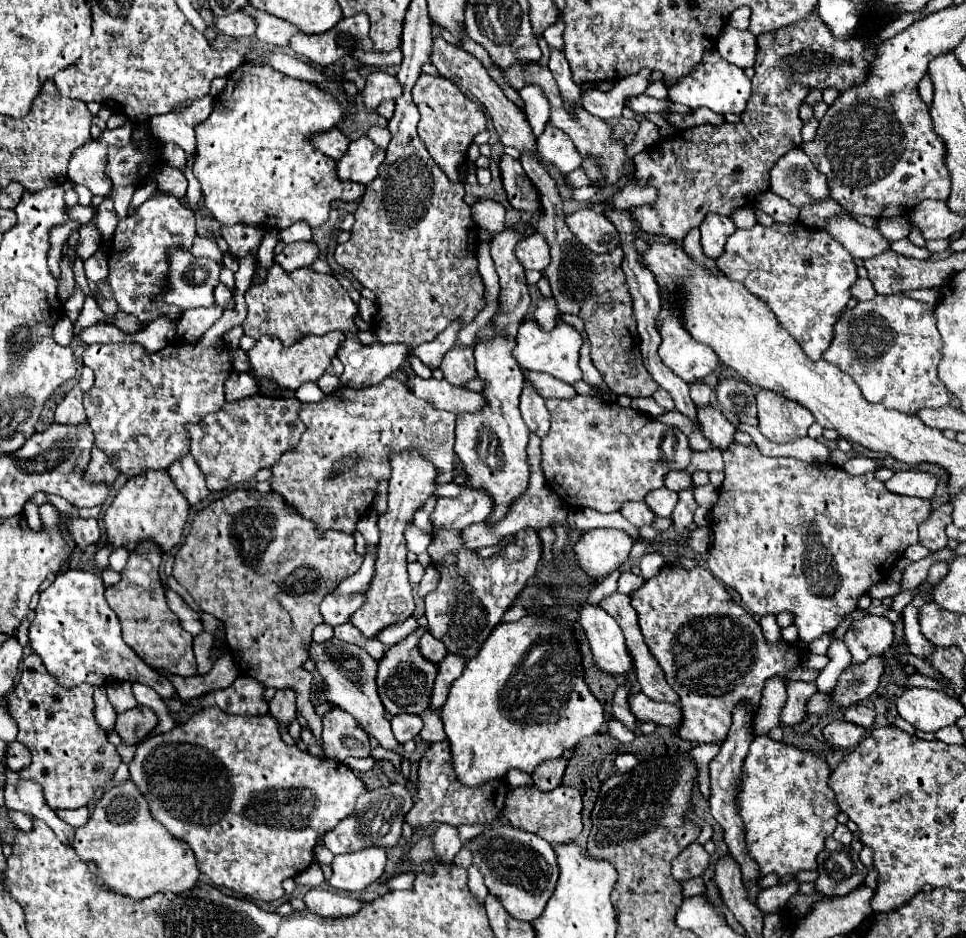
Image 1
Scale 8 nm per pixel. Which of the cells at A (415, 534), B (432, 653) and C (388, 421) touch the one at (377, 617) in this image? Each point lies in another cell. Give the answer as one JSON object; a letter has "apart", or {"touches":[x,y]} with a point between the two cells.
{"A":{"touches":[405,538]},"B":"apart","C":{"touches":[410,450]}}

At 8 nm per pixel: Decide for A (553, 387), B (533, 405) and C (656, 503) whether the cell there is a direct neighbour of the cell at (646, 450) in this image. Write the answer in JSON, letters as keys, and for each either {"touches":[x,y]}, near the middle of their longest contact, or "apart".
{"A":{"touches":[561,398]},"B":{"touches":[549,419]},"C":{"touches":[652,490]}}

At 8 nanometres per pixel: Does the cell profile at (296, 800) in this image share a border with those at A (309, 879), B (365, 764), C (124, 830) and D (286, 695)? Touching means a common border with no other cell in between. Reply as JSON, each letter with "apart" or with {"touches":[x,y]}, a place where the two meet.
{"A":{"touches":[304,870]},"B":{"touches":[349,767]},"C":{"touches":[165,825]},"D":{"touches":[274,720]}}

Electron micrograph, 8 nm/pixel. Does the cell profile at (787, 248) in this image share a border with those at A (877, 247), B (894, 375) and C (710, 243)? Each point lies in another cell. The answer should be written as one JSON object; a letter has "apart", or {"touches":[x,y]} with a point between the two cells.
{"A":{"touches":[840,241]},"B":{"touches":[833,335]},"C":{"touches":[725,245]}}

